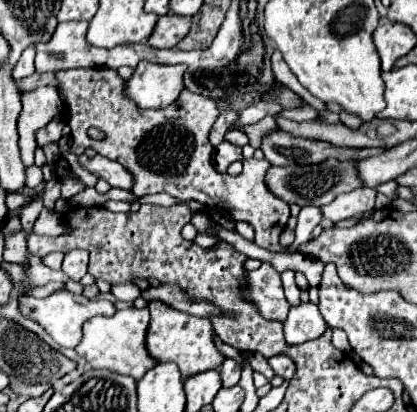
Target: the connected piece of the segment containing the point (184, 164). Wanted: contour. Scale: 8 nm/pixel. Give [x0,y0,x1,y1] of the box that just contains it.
[56,67,290,251]

